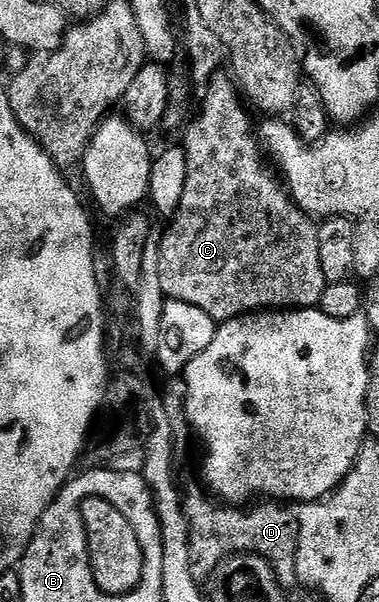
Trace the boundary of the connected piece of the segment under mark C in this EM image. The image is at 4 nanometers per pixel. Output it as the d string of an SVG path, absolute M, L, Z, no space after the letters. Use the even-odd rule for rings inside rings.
M216 73L202 94L199 115L186 123L187 139L181 142L189 164L185 196L181 196L179 210L170 219L171 227L159 243L163 293L170 301L193 304L193 308L209 312L219 324L256 312L318 307L321 292L325 292L328 284L325 272L321 272L321 252L317 252L319 226L312 215L303 213L291 199L269 165L257 137L256 123L251 123L248 107L232 75Z

